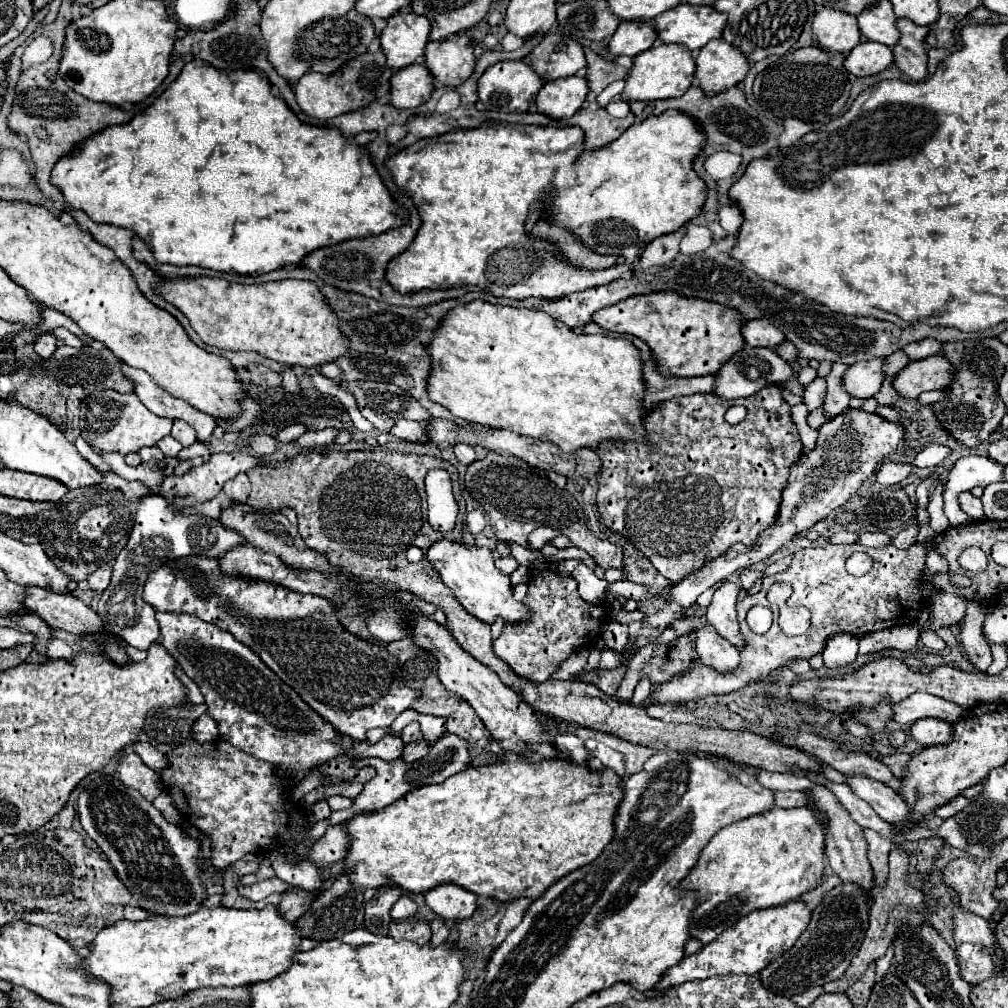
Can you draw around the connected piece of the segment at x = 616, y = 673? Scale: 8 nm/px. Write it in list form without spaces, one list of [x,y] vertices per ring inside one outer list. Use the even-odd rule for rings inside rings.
[[[624,666],[606,670],[606,672],[602,672],[602,674],[598,674],[598,670],[592,670],[592,672],[584,674],[582,680],[584,680],[584,682],[590,682],[590,684],[596,684],[604,694],[614,696],[614,694],[616,694],[616,688],[618,688],[618,684],[620,684],[620,680],[624,678],[624,672],[626,672]]]

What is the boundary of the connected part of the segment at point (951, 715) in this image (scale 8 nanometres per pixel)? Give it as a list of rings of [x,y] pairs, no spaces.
[[[916,692],[906,700],[892,704],[892,720],[900,726],[914,724],[920,718],[942,718],[946,722],[958,722],[960,716],[956,714],[956,704],[938,696],[930,696],[926,692]]]

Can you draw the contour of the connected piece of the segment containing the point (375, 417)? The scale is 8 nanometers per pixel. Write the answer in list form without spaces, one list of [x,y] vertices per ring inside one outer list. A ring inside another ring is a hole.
[[[342,382],[356,396],[362,416],[380,432],[390,432],[400,418],[430,422],[430,412],[418,404],[408,392],[390,382]]]

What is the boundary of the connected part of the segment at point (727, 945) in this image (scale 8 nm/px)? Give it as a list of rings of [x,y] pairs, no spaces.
[[[788,902],[782,906],[750,912],[742,920],[738,920],[732,928],[722,932],[714,942],[704,946],[700,952],[686,956],[686,960],[680,960],[680,964],[668,968],[654,988],[666,990],[668,986],[676,986],[690,980],[706,980],[710,976],[758,974],[762,968],[766,968],[766,964],[770,964],[772,960],[782,956],[782,952],[788,952],[794,946],[798,936],[806,930],[810,914],[812,912],[804,902]]]

